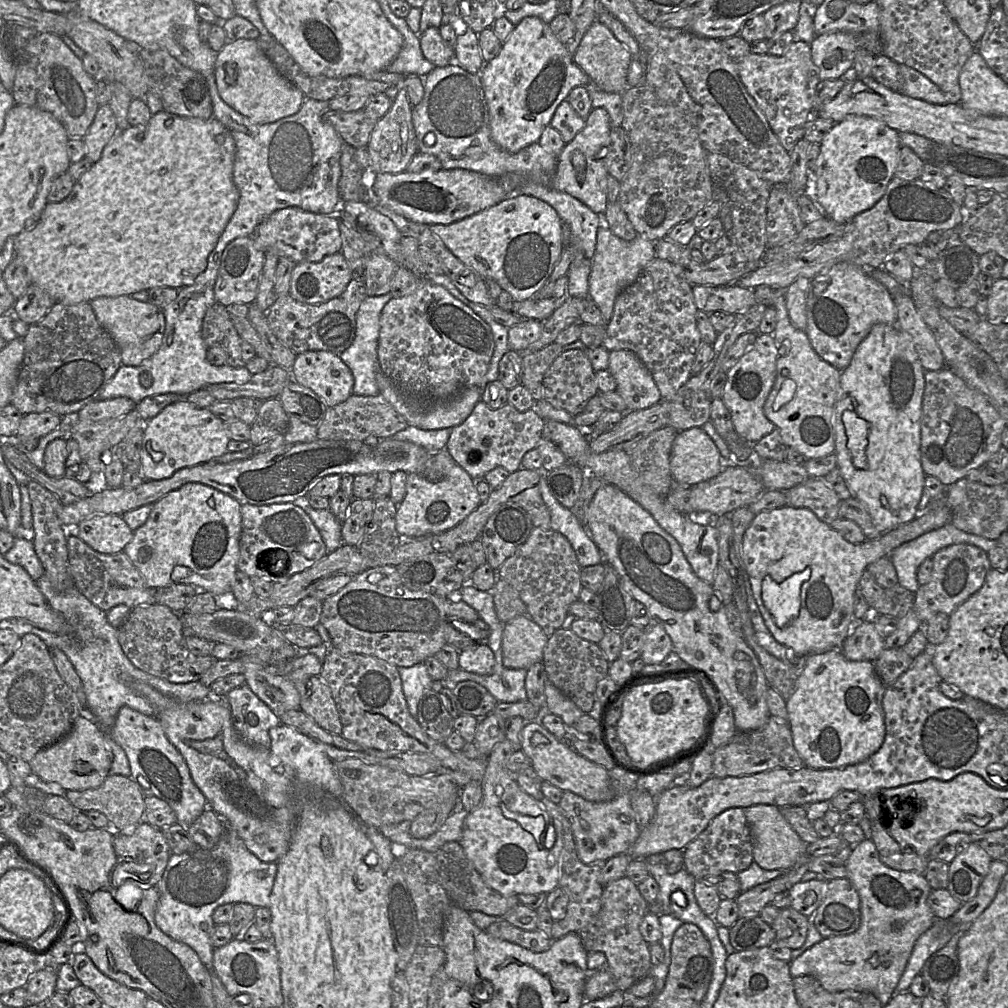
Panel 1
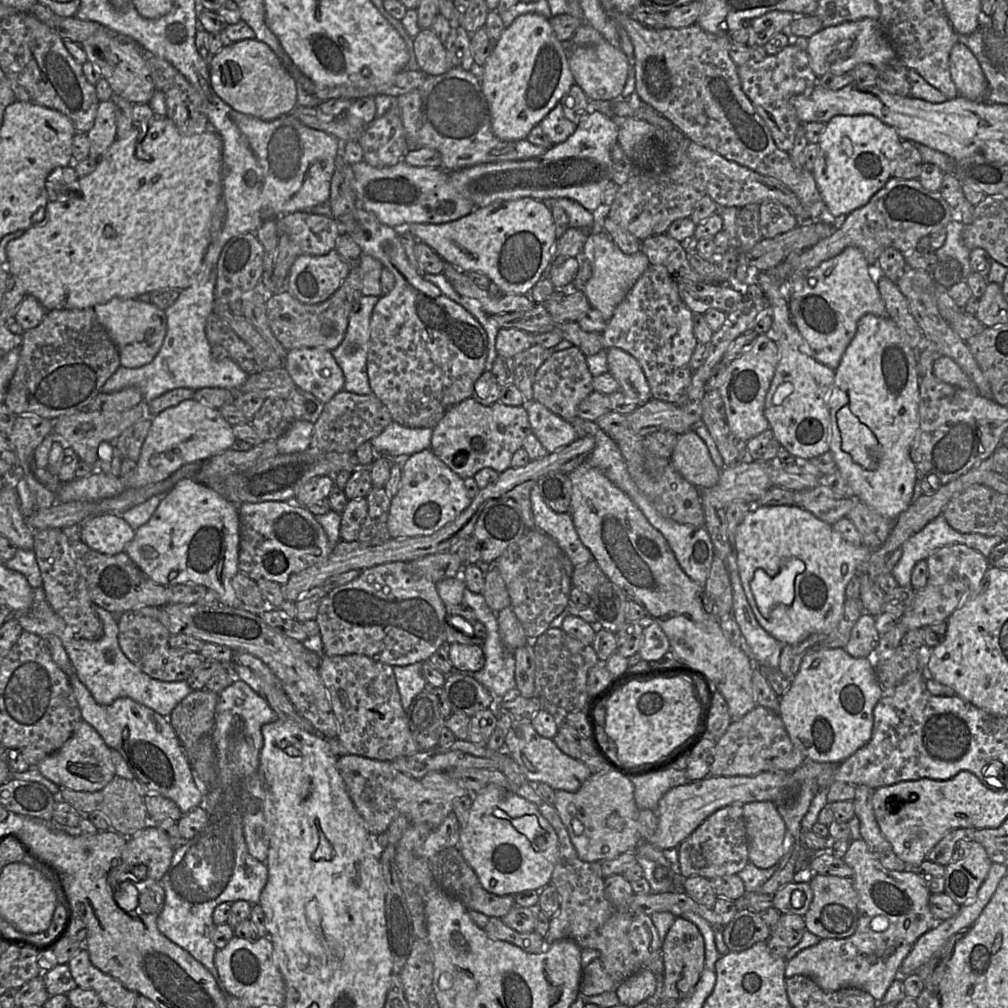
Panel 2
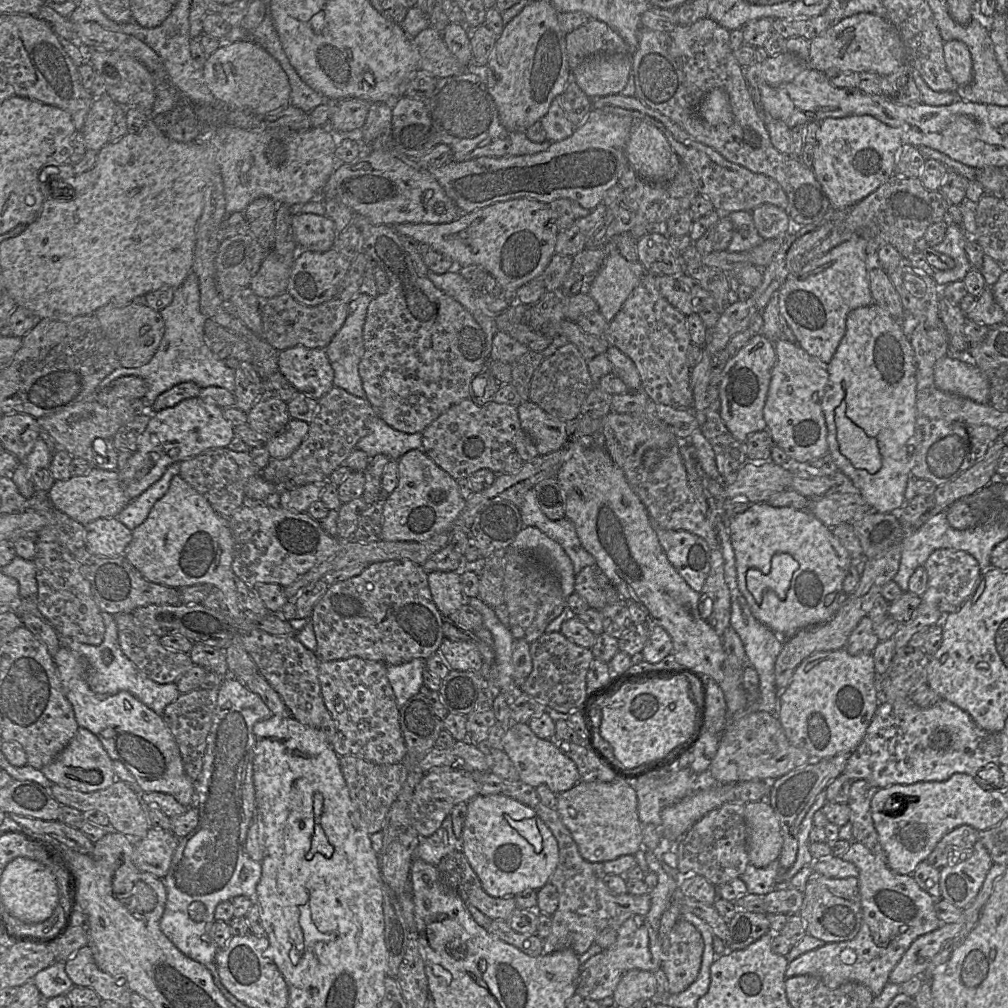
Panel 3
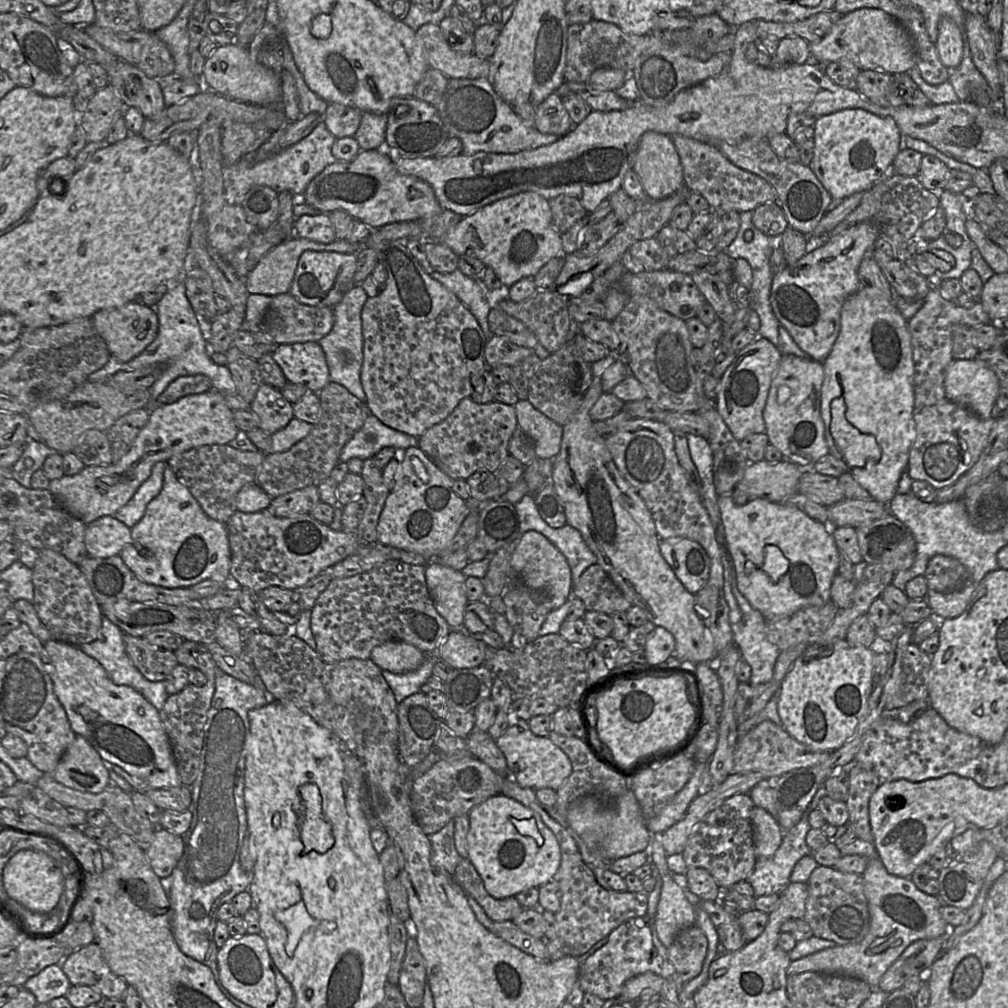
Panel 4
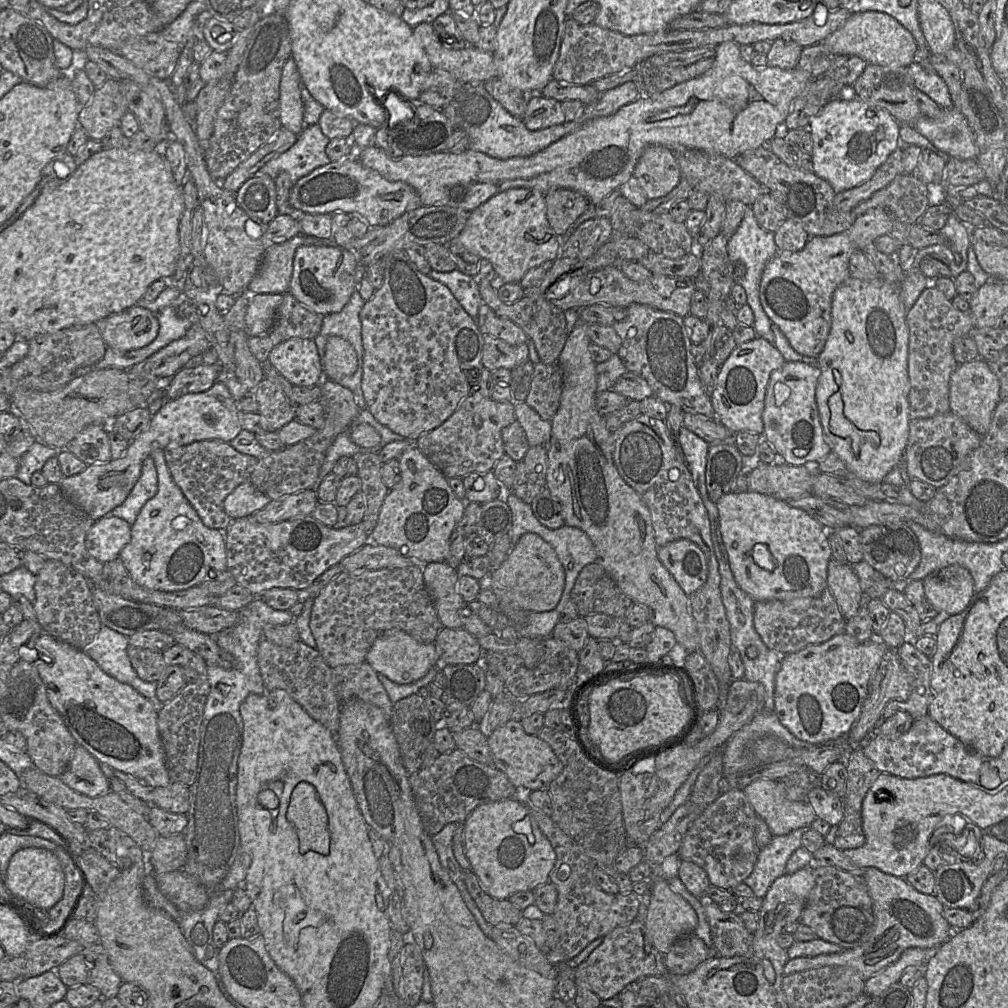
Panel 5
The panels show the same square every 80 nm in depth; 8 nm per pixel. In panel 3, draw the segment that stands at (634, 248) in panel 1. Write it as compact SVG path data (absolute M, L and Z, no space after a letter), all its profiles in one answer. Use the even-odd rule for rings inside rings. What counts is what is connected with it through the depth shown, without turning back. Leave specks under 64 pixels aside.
M617 249L610 250L588 290L607 322L613 320L645 274L640 262L629 262Z

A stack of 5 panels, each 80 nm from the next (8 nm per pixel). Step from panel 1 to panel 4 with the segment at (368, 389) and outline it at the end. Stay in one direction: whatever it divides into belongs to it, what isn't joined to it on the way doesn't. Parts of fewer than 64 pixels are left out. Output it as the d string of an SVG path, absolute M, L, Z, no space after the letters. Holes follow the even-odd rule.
M354 285L333 307L334 324L331 331L318 344L322 347L329 367L330 382L344 386L351 394L366 403L361 383L363 365L363 334L361 313L368 296L360 285Z

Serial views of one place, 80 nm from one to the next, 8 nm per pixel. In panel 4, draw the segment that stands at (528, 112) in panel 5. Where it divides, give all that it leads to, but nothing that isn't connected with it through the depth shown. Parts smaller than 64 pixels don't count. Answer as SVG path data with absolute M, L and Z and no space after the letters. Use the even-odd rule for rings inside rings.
M550 94L535 108L534 128L543 134L555 134L562 137L569 133L574 124L563 106L561 96Z

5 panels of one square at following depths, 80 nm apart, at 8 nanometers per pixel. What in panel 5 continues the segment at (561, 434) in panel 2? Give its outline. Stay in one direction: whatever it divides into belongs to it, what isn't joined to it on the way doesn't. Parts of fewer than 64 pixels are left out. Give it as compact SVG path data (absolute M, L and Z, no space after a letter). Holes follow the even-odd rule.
M525 402L515 403L515 416L516 420L520 423L521 427L525 431L528 443L532 446L544 446L547 451L547 444L551 438L551 422L543 420L539 414L528 406Z

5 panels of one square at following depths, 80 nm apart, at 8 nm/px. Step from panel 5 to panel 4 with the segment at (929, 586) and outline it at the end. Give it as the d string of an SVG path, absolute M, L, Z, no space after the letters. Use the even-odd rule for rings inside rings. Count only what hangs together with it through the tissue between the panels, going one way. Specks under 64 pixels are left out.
M972 580L962 589L951 593L928 590L925 600L934 617L955 618L963 613L976 590L977 584Z

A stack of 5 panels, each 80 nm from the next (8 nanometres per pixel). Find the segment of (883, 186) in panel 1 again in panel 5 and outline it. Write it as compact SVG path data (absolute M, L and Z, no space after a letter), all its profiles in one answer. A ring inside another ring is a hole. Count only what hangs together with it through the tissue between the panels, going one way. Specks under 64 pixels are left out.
M840 97L831 99L811 118L808 127L813 142L812 171L826 180L836 194L868 181L890 154L900 146L901 124L887 110L867 104L858 97L851 100Z

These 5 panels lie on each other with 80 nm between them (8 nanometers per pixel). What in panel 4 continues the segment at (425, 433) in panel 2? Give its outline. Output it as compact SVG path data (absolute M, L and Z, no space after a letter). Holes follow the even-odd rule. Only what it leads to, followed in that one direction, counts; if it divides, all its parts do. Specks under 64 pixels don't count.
M372 413L363 427L343 447L339 460L347 462L351 458L365 460L373 458L381 449L393 447L403 452L418 445L418 437L395 430L383 424Z

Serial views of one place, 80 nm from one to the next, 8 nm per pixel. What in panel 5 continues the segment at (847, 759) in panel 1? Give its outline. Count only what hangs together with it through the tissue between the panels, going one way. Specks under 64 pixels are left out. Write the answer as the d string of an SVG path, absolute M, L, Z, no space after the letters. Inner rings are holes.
M843 632L831 639L782 655L775 676L774 712L794 736L813 745L847 734L858 720L868 684L888 649L877 637L859 642Z

